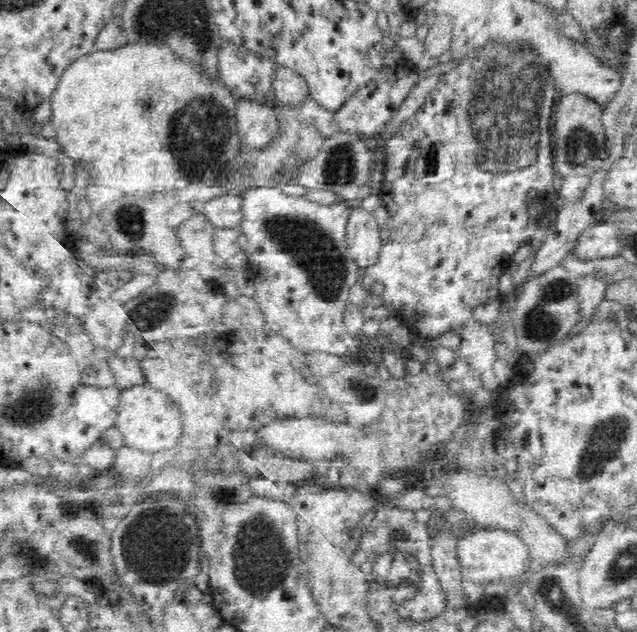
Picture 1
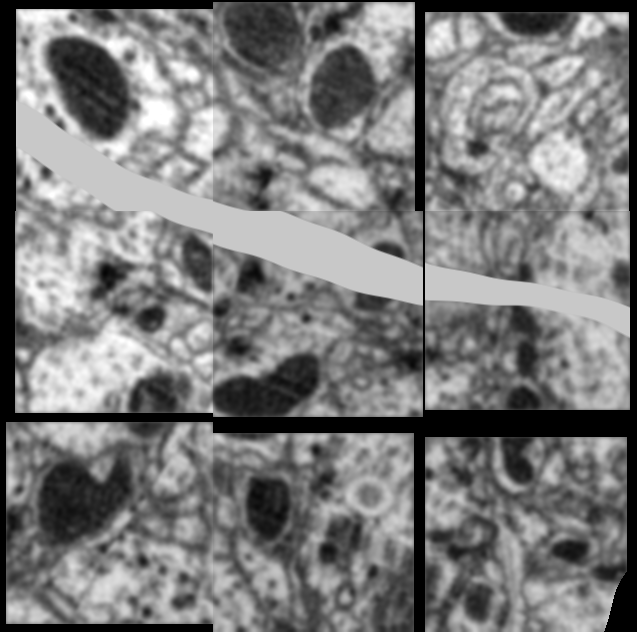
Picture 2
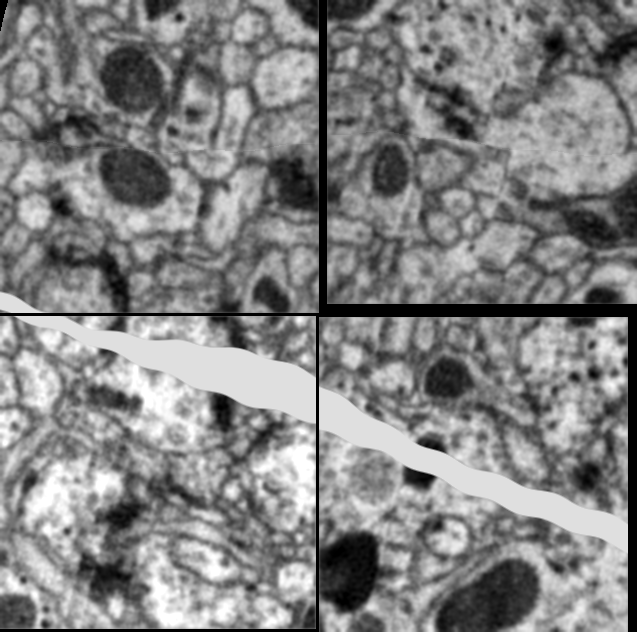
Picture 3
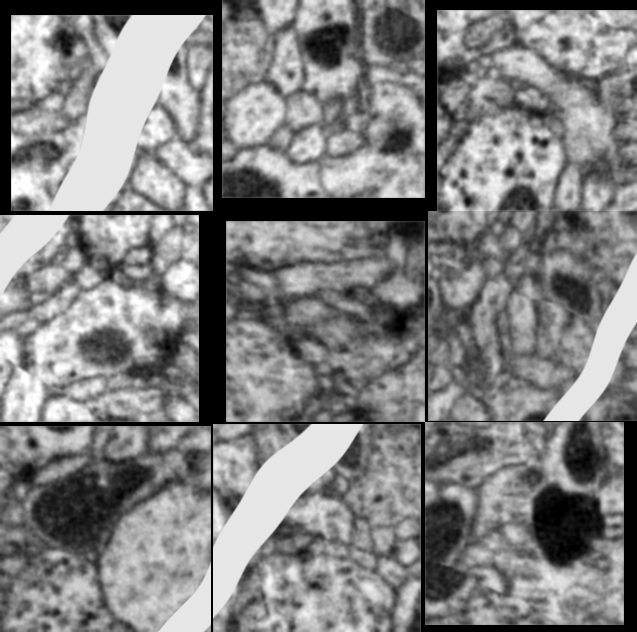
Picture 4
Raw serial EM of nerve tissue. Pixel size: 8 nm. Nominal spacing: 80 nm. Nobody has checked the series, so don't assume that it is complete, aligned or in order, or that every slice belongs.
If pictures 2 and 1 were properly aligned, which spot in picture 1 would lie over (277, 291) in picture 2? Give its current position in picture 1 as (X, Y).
(262, 346)

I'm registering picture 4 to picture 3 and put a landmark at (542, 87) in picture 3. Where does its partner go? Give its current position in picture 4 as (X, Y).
(229, 617)

